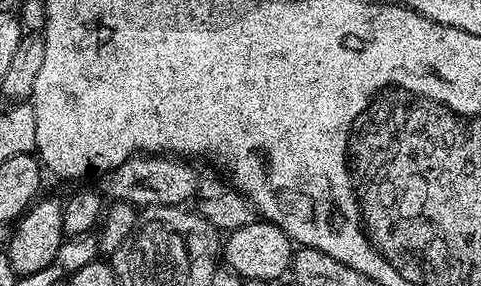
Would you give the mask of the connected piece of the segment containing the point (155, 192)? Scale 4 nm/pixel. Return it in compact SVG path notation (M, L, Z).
M139 155L130 157L120 167L109 170L100 189L110 201L127 201L135 207L187 204L186 200L198 189L198 173L191 162L173 155Z

